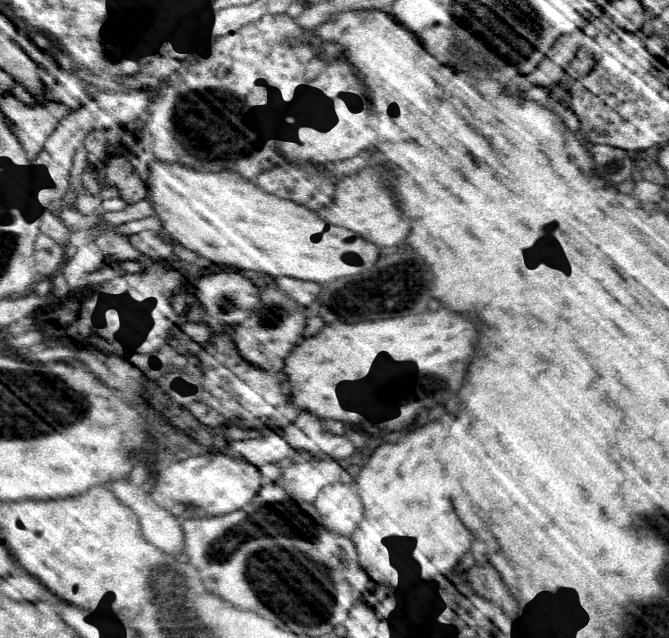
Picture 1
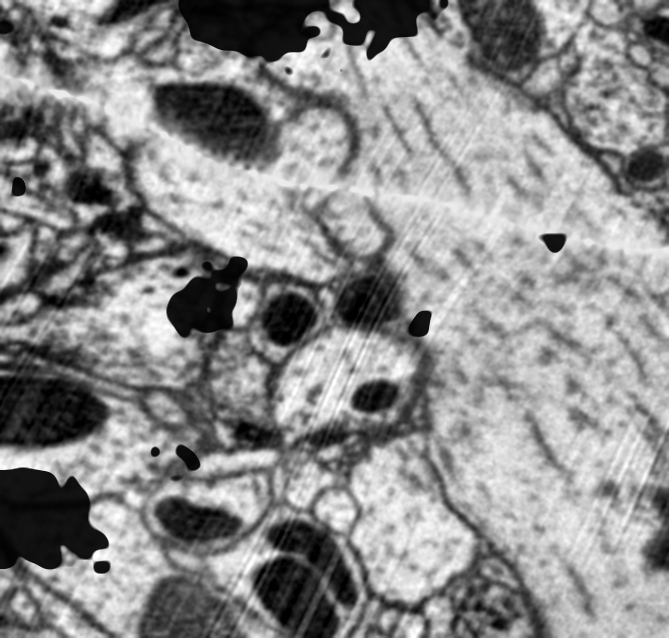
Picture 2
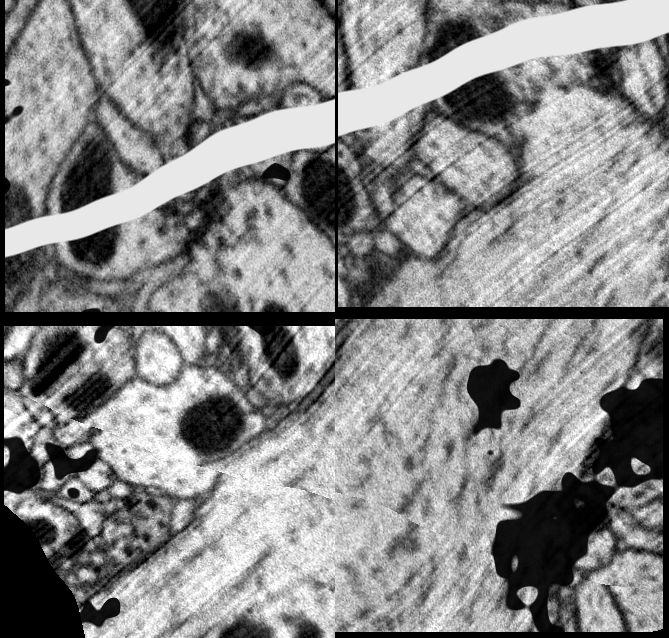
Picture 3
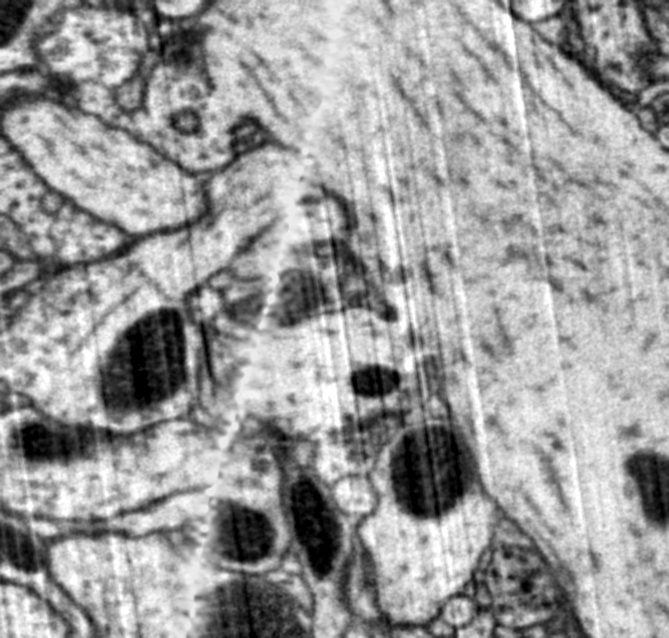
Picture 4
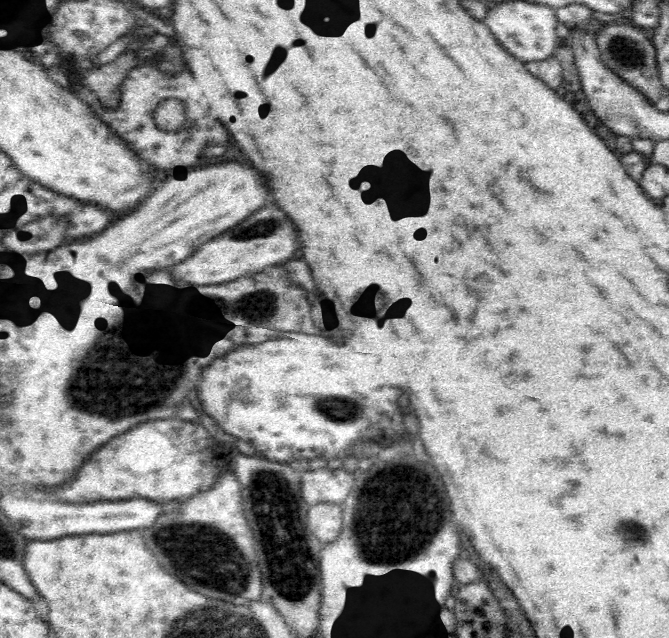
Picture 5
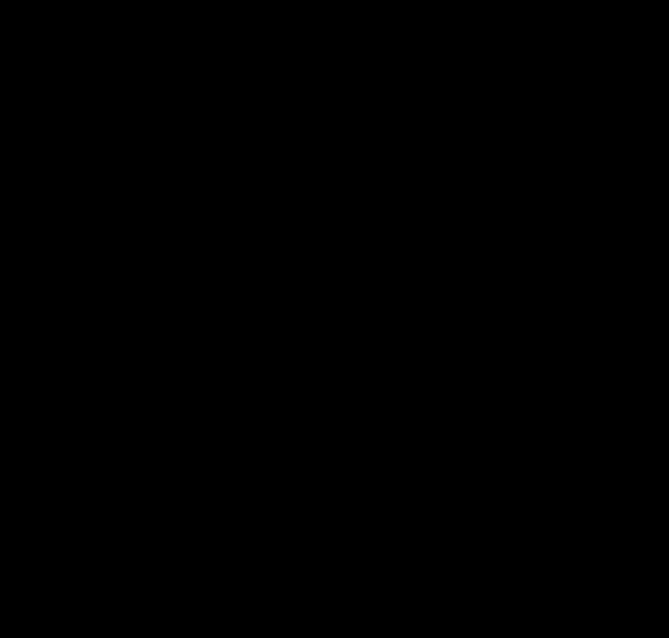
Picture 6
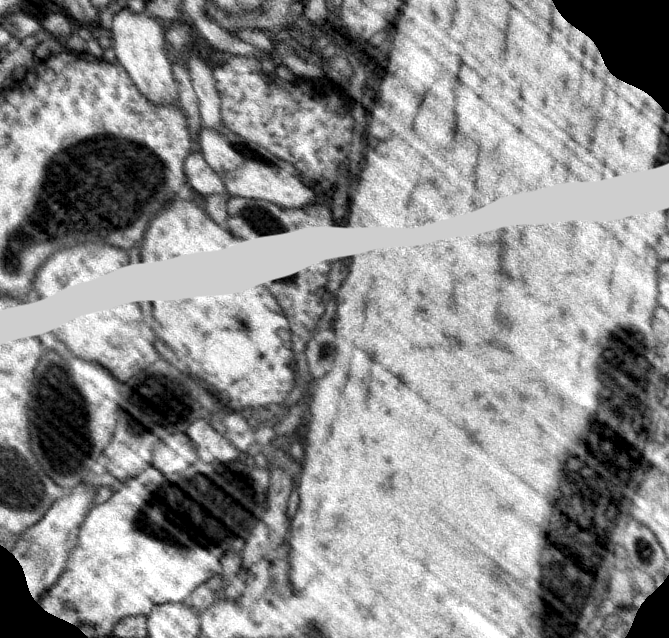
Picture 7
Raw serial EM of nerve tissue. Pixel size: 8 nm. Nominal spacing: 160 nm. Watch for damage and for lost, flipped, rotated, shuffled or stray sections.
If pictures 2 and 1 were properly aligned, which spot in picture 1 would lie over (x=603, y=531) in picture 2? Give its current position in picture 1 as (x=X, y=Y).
(x=582, y=546)

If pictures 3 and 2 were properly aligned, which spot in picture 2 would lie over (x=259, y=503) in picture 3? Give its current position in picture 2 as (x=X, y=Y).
(x=492, y=494)

